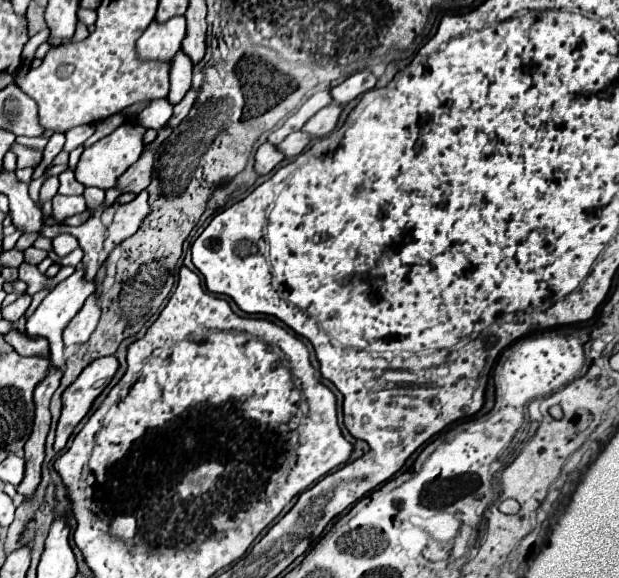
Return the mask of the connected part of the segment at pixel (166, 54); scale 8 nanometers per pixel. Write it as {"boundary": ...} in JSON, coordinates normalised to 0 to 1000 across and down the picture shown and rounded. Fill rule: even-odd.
{"boundary":[[[283,28],[263,42],[247,38],[221,69],[225,104],[273,107],[289,87],[299,66],[299,28]]]}

